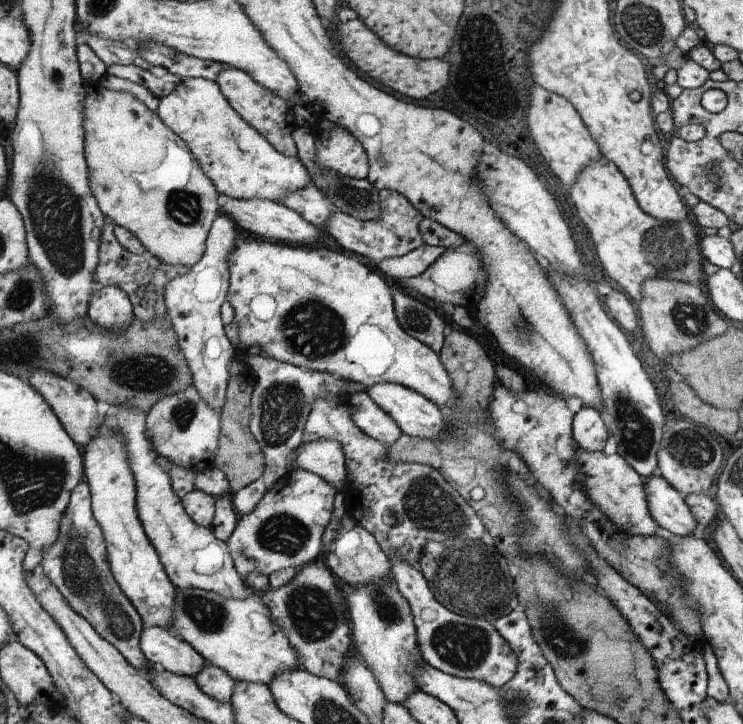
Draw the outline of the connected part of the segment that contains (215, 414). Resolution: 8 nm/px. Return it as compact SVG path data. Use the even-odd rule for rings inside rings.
M196 387L165 397L147 412L147 436L158 456L195 473L216 467L215 455L221 436L221 412L211 409L201 399Z

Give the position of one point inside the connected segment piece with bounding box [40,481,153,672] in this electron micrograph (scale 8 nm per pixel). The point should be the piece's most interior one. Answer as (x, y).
(78, 564)

